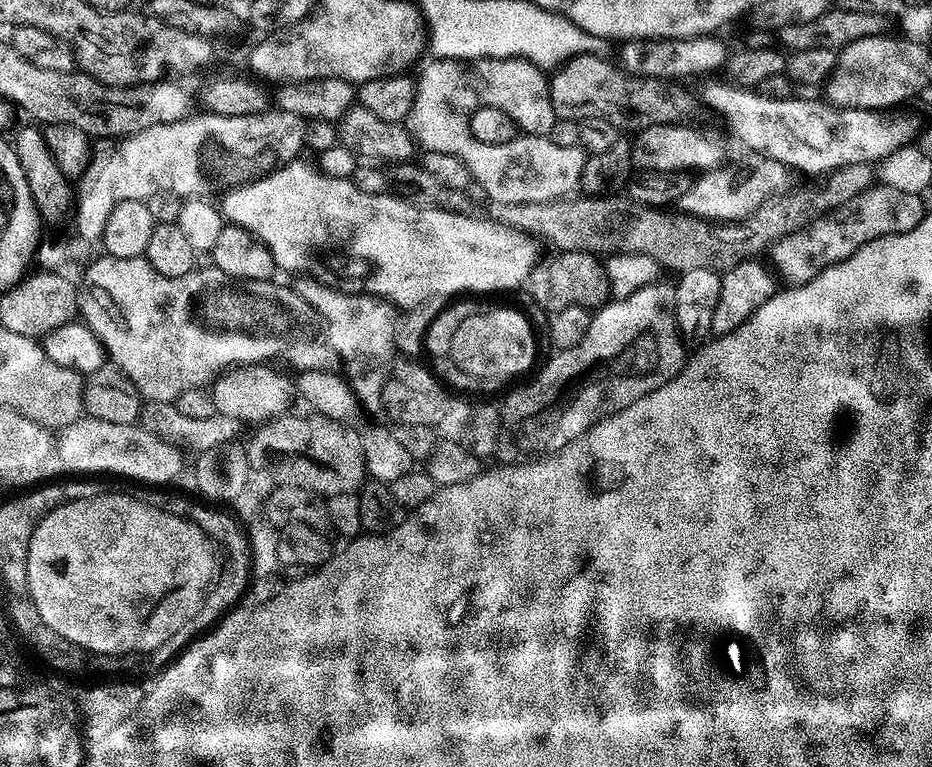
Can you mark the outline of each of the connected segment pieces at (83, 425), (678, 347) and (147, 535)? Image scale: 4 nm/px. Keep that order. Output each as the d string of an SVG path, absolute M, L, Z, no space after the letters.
M85 415L70 426L59 429L58 456L68 463L72 474L96 474L109 472L112 476L129 476L132 480L144 480L148 486L168 486L184 472L185 453L179 447L164 441L139 423L119 424L102 422Z
M664 283L642 286L642 290L634 290L634 294L626 298L612 298L597 307L582 342L572 348L559 349L556 357L540 373L537 371L525 388L516 388L505 398L504 404L499 405L500 433L496 447L496 456L504 459L501 461L505 465L531 464L561 452L600 420L626 410L626 406L638 402L638 398L658 390L658 386L666 386L666 382L684 369L686 340L676 321L676 285Z
M105 490L100 496L84 498L81 501L69 501L58 505L55 510L46 514L37 523L30 538L29 557L26 558L26 578L29 584L29 598L41 616L42 624L54 630L54 633L68 639L69 642L84 648L89 654L121 656L124 653L147 654L167 640L175 638L178 630L189 627L199 617L201 607L209 595L208 587L218 572L218 552L212 549L213 541L197 524L183 516L166 514L166 510L158 510L135 495L127 496L124 492Z

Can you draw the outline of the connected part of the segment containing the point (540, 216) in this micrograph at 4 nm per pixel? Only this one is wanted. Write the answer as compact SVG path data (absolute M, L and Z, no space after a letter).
M871 164L842 166L821 175L817 184L804 184L793 192L788 190L773 196L758 206L756 213L739 222L707 222L685 215L673 220L657 208L634 206L620 194L588 194L583 197L585 200L561 198L550 202L508 204L508 220L503 226L537 242L545 240L556 252L633 252L654 258L661 269L668 271L669 268L673 274L686 270L714 270L723 274L744 260L763 257L763 252L765 255L780 240L810 226L818 218L829 216L852 198L858 198L858 194L873 187L872 171Z

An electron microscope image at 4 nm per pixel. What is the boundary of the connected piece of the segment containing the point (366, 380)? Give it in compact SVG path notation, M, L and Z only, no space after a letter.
M308 278L300 288L300 296L324 319L322 340L338 354L343 375L352 388L359 407L368 412L381 411L382 386L390 378L392 356L397 355L394 346L394 312L385 301L371 296L350 296L317 284Z

